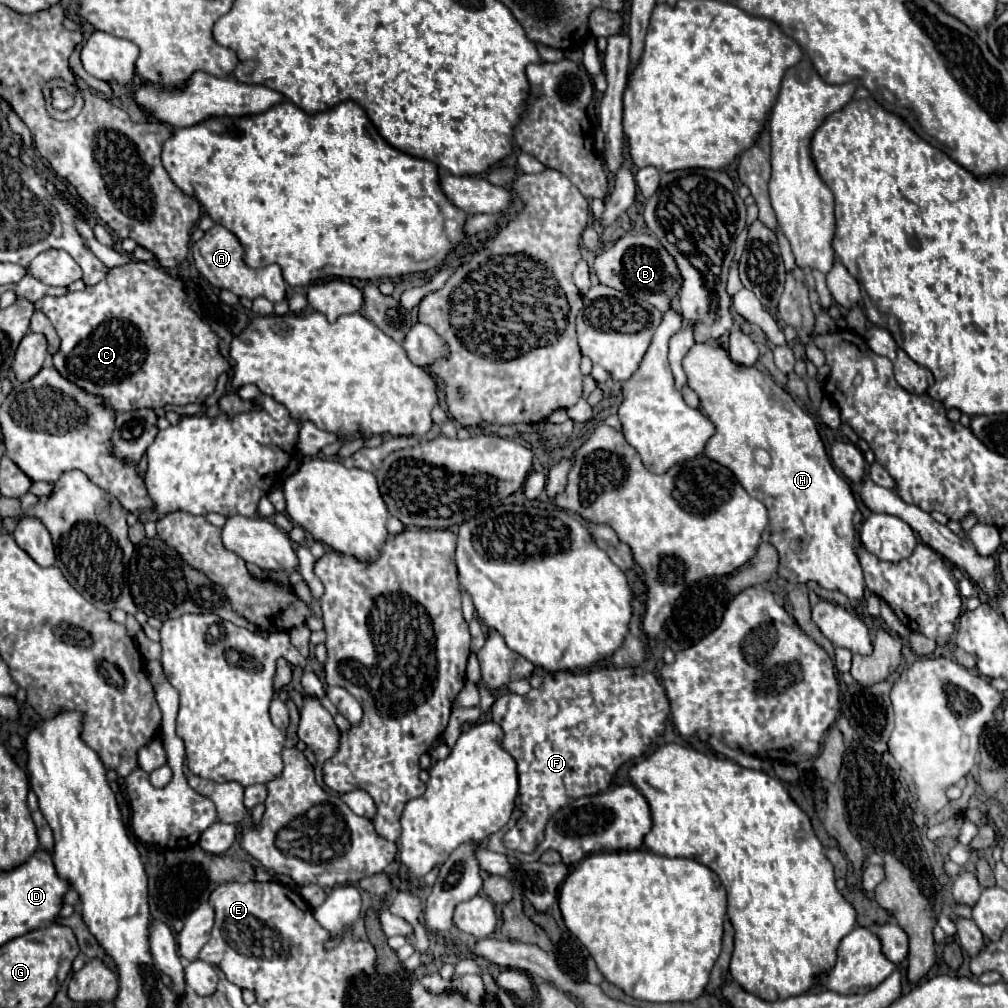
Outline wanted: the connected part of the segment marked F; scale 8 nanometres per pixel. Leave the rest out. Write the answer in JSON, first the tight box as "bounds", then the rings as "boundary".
{"bounds":[490,666,670,852],"boundary":[[[592,666],[584,672],[558,670],[548,672],[540,688],[528,694],[502,694],[490,708],[492,720],[504,730],[502,748],[518,764],[518,796],[516,808],[522,812],[518,826],[504,836],[504,846],[518,852],[534,852],[536,844],[544,840],[544,826],[556,810],[570,806],[576,798],[606,790],[616,770],[634,758],[640,758],[646,748],[665,730],[670,703],[662,684],[644,668],[606,668]]]}

